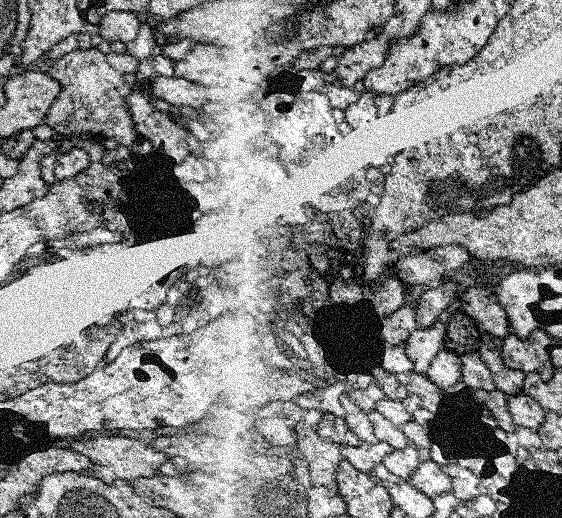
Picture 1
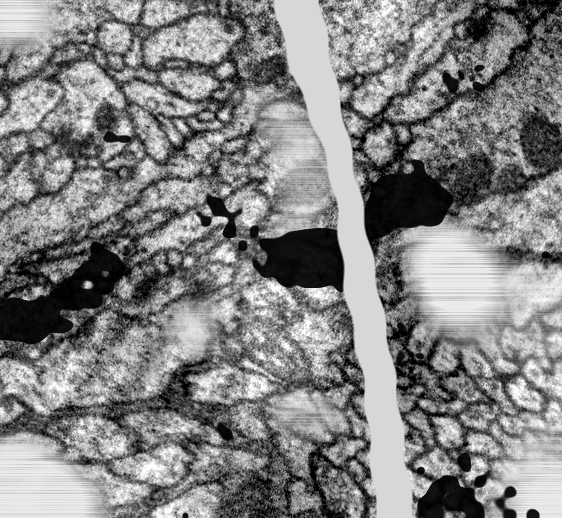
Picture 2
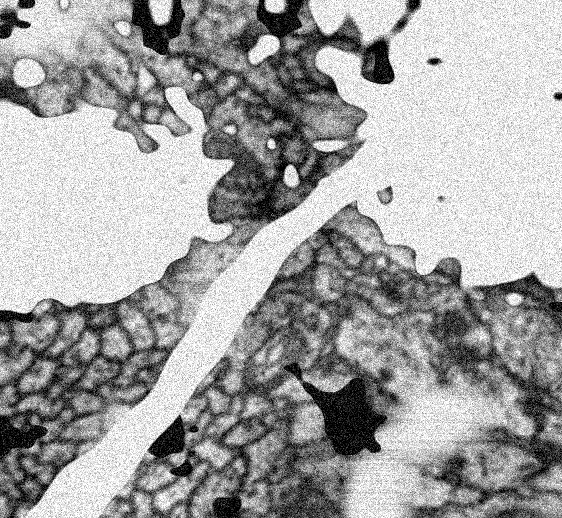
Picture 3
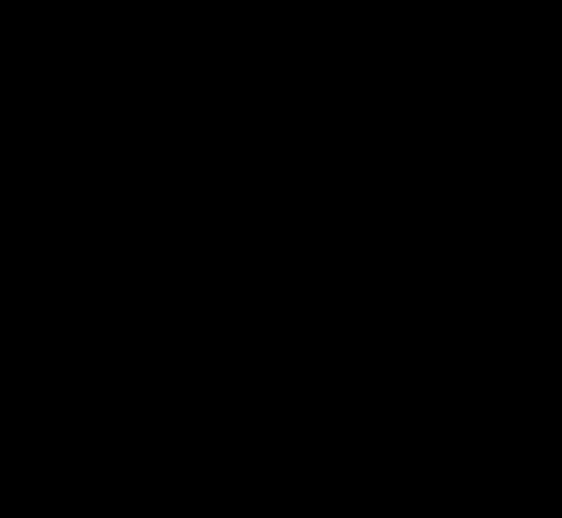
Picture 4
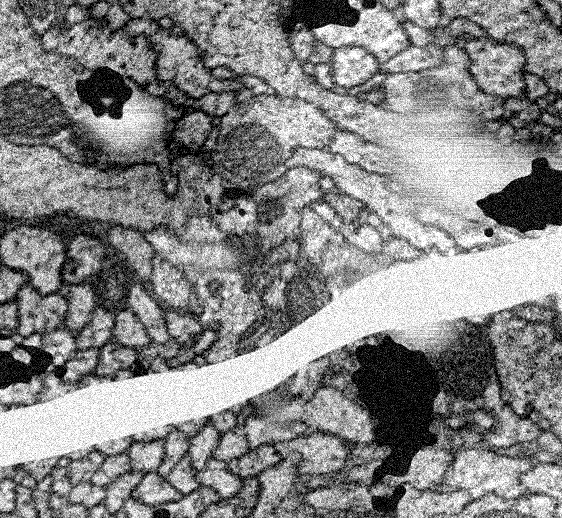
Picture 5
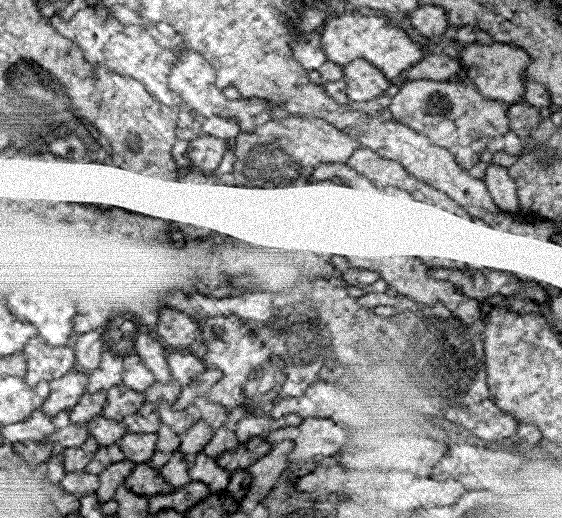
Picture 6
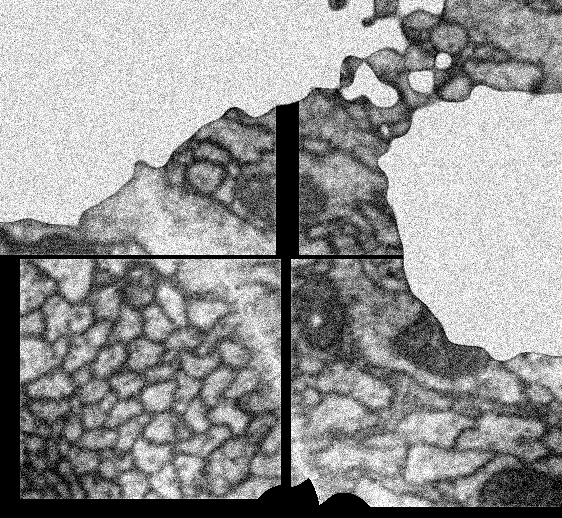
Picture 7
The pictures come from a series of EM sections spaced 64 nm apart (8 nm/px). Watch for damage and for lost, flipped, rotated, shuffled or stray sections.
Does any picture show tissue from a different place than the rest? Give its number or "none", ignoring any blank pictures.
none

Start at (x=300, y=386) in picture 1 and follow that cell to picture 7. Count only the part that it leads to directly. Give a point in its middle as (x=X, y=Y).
(x=339, y=376)

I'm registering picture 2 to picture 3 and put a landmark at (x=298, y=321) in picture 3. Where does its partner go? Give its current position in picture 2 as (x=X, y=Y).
(x=242, y=318)

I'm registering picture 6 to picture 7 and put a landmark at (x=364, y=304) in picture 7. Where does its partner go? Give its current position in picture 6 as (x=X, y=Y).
(x=348, y=325)

